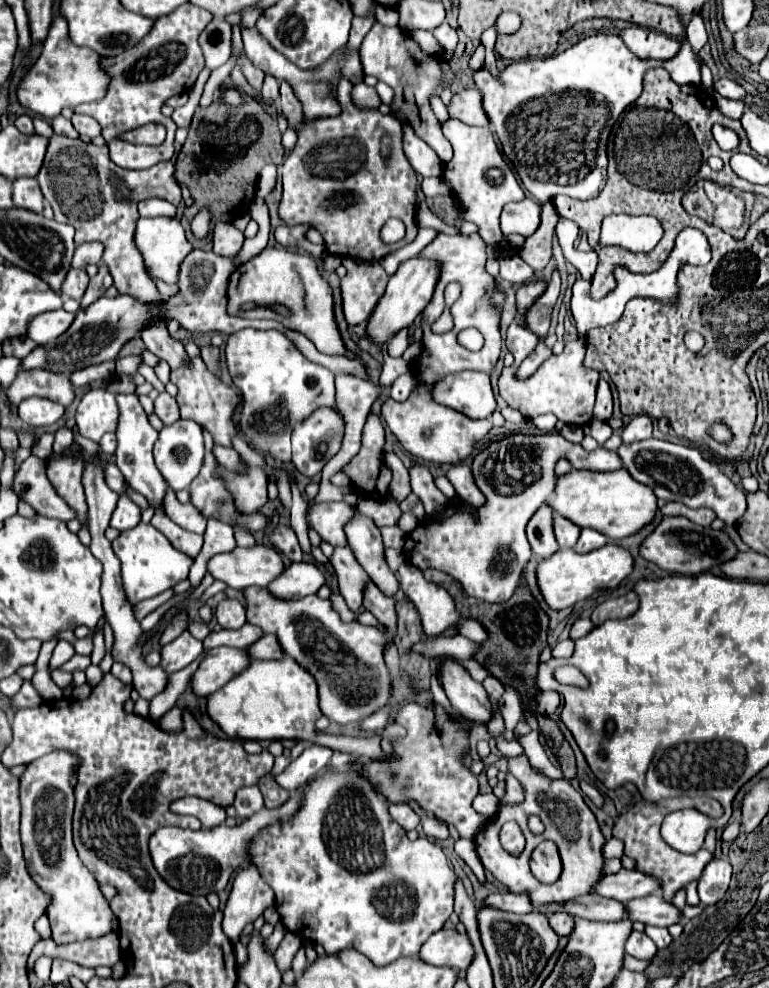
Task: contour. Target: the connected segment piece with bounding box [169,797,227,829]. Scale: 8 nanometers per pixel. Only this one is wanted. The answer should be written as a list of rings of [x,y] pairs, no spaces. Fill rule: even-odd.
[[[183,797],[183,799],[177,799],[175,803],[171,803],[169,807],[173,813],[177,815],[193,815],[197,817],[205,829],[213,829],[221,823],[225,823],[225,809],[223,807],[217,807],[205,799],[199,799],[199,797]]]

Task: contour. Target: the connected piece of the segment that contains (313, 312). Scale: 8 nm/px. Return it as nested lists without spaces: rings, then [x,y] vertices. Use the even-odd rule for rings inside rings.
[[[266,247],[251,261],[239,265],[235,269],[235,273],[229,279],[229,313],[237,315],[237,317],[245,317],[245,319],[275,319],[279,323],[283,323],[289,329],[295,329],[299,333],[303,333],[309,341],[313,341],[313,345],[321,351],[321,353],[343,353],[343,355],[351,355],[345,351],[341,335],[337,331],[337,325],[333,321],[333,295],[331,289],[327,285],[327,281],[321,277],[321,271],[315,263],[315,259],[310,255],[300,255],[292,253],[285,248]],[[273,305],[281,305],[289,311],[289,315],[285,317],[279,311],[275,311]]]

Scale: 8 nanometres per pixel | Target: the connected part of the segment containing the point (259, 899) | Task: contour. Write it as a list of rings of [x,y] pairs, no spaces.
[[[257,865],[241,869],[233,881],[223,910],[222,929],[232,943],[239,941],[243,927],[255,921],[265,907],[273,905],[273,889]]]

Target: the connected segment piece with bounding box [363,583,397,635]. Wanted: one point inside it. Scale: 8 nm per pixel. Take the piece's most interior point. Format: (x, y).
(383, 607)

